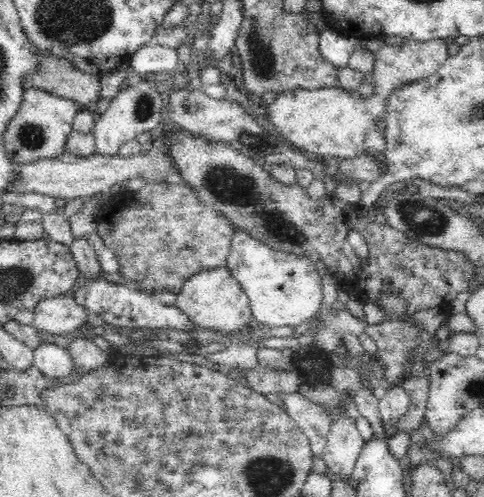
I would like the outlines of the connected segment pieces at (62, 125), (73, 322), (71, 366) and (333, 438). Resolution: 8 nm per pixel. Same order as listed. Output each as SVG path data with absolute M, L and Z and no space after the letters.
M44 89L24 90L18 113L9 121L3 134L6 155L13 163L26 164L32 160L52 159L65 153L73 121L82 108L71 99L53 96Z
M71 293L48 297L33 308L32 327L46 334L68 334L87 322L87 310L76 303Z
M44 343L34 350L33 365L48 379L63 379L75 372L75 362L67 349Z
M338 416L328 433L327 445L320 455L332 477L347 479L351 477L364 440L358 428L356 418Z

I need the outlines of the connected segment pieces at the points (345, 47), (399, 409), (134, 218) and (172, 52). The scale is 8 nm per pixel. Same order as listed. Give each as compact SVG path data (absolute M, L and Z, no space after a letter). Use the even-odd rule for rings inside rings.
M332 28L321 32L319 38L319 51L321 55L329 60L334 66L348 67L349 58L355 51L358 40L346 36Z
M404 387L387 390L379 400L379 412L386 438L394 436L398 432L396 424L398 424L399 418L406 414L410 404L409 400L410 395L404 390Z
M165 180L146 183L137 191L126 191L111 198L99 208L96 217L96 231L105 245L114 251L118 273L126 278L127 283L148 294L160 290L180 292L188 278L200 270L225 266L235 233L234 225L224 216L200 203L190 185L171 184Z
M148 42L132 54L127 67L132 67L143 77L160 78L168 76L176 69L178 62L179 54L176 48Z

